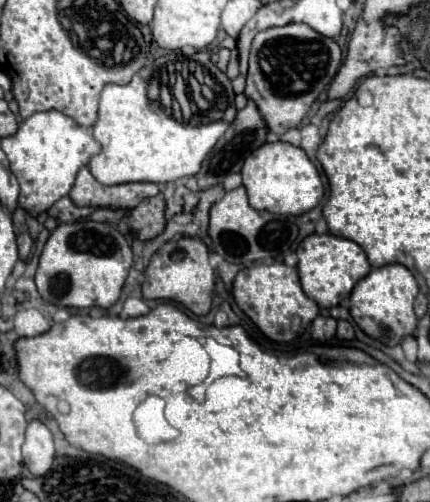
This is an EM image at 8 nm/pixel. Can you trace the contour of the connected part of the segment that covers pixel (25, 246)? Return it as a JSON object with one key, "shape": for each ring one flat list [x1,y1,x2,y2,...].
{"shape":[[19,234,17,236,17,246,19,246,19,258,25,260,31,252,31,246,33,246,33,240,29,234]]}

